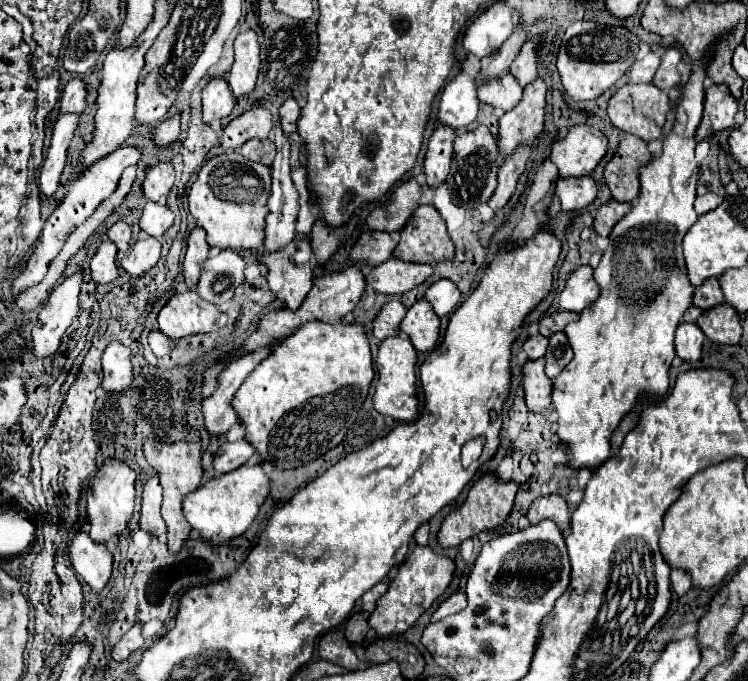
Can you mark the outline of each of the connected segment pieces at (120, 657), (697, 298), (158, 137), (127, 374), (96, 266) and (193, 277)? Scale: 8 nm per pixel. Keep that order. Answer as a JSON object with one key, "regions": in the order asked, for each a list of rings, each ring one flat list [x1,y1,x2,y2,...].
{"regions":[[[133,626,113,648,113,660,115,662,123,662,127,660,127,656,131,656,137,648,141,648,145,644,143,636,141,636,141,626]],[[717,278,705,280,699,288,695,288,693,304,699,306,701,310,707,310,707,308,711,308,715,304,721,304,721,302,723,302,723,292,721,292,721,286,719,286]],[[175,114,175,116,171,116,171,118,167,118,165,122,161,122,157,128,155,128,155,142,159,144,159,146,167,146,167,144,171,144,171,142,175,142,177,140,177,136,179,136,179,114]],[[111,342,103,350,101,356,103,364,103,390,107,392,123,392,131,380,131,362,129,362,129,348,121,342]],[[103,240,97,246,97,252,91,258,91,276,97,284,107,284,113,282,117,278,117,264,115,264,115,254,117,248,111,240]],[[197,226,191,230,187,238,187,252,183,260,183,276,185,276,185,284,189,290,197,288,197,280,201,276,201,268,207,256,209,256,209,244,205,240,205,232,203,228]]]}

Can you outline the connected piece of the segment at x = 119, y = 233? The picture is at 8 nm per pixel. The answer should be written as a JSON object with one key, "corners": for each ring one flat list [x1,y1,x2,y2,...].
{"corners":[[117,220,109,230,107,230,107,236,115,242,115,244,121,244,121,242,129,242,131,240,131,226,123,220]]}

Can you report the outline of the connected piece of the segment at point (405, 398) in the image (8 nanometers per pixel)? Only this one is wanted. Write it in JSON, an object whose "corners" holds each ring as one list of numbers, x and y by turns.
{"corners":[[393,336,381,342,379,354,377,354,377,386,373,396,373,408,383,414,391,416,401,422,411,422,417,418,417,388,415,388,415,364,417,364,417,352,413,344,405,336]]}

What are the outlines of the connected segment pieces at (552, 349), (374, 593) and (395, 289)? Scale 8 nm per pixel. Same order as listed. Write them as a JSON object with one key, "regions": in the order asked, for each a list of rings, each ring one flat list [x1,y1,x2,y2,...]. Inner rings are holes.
{"regions":[[[555,332,549,338,547,354,545,354,545,374,553,380,573,358,573,350,567,342,565,332]],[[379,582,375,588,371,588,371,590,367,590,363,596,361,596,361,602,377,602,385,592,387,592,387,582]],[[389,258,379,266,373,266,365,272,367,286,371,286,379,294,401,294,419,284,423,284,433,274,429,264,415,264]]]}

